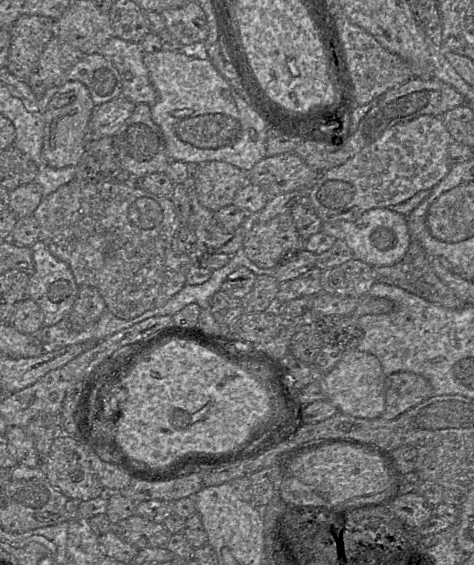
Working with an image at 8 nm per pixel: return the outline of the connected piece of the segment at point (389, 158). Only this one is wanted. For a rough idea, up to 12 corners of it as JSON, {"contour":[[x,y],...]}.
{"contour":[[441,117],[386,129],[320,172],[307,203],[356,221],[449,172]]}

